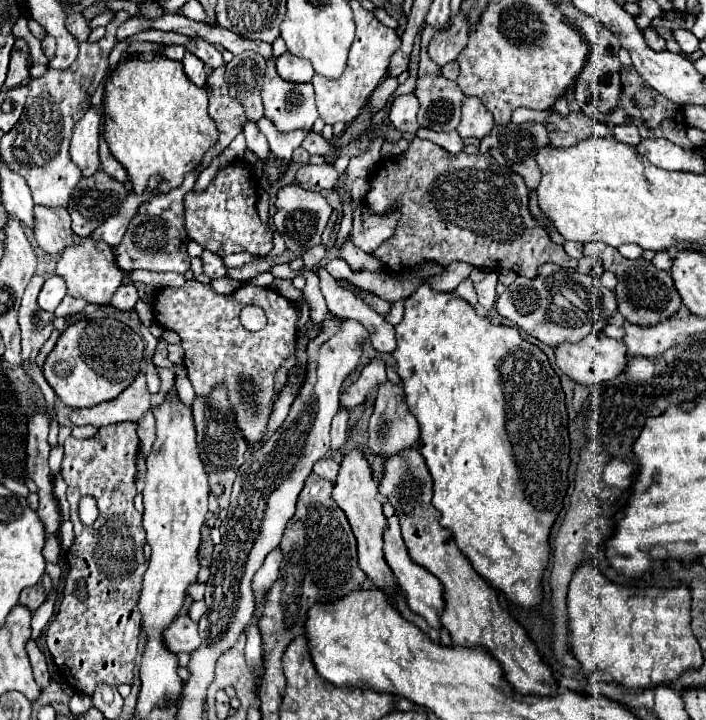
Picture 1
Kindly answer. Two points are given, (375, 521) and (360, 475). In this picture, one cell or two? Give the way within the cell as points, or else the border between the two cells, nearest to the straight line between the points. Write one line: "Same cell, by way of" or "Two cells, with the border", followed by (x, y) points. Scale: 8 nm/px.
Same cell, by way of (363, 488)

